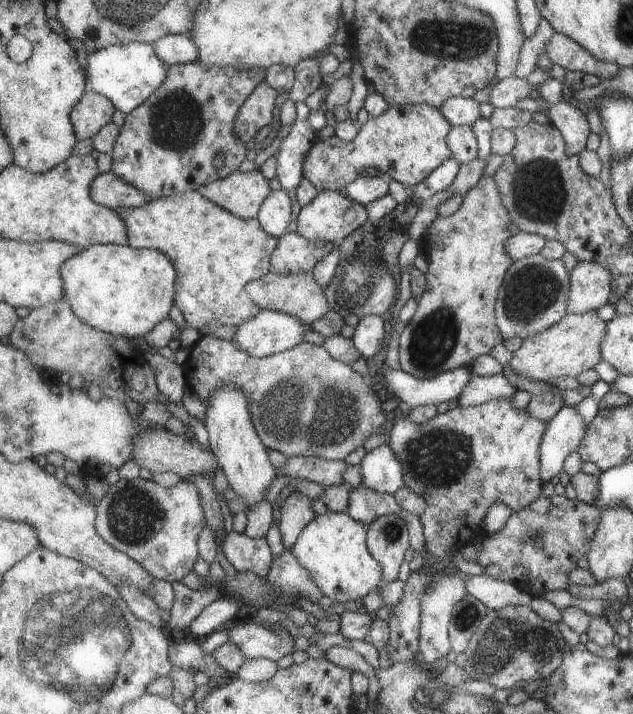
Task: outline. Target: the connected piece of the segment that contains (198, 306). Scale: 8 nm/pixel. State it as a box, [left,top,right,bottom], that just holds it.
[115,190,280,329]

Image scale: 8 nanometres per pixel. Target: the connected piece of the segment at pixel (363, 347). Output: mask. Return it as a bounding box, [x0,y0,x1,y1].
[351,315,384,358]

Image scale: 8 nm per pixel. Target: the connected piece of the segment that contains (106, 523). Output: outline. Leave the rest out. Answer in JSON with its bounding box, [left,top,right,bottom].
[97,477,207,583]

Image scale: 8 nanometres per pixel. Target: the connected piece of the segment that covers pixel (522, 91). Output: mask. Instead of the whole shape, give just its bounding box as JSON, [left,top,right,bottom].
[490,75,538,108]

